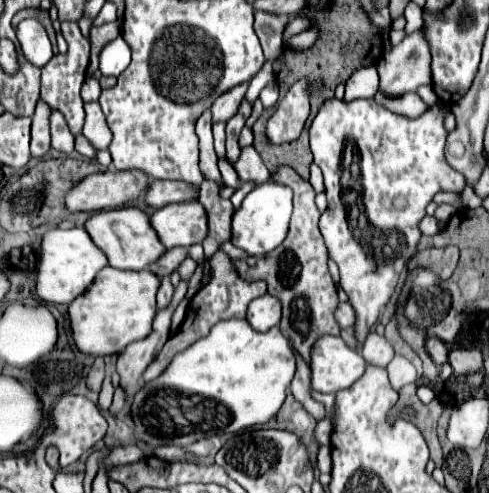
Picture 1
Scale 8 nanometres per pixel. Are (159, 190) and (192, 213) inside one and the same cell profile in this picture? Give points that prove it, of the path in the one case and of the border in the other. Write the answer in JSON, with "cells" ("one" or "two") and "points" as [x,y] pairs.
{"cells":"two","points":[[155,210],[161,209],[162,207],[165,207],[166,205],[172,203],[187,203],[193,202],[193,200],[199,200]]}

